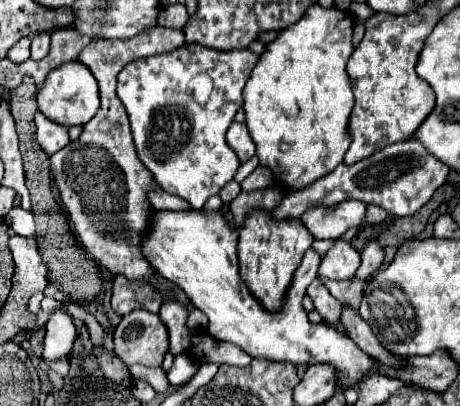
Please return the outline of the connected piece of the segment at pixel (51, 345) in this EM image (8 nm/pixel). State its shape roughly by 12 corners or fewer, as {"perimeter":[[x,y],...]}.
{"perimeter":[[54,310],[46,324],[44,358],[66,360],[76,340],[68,314]]}

